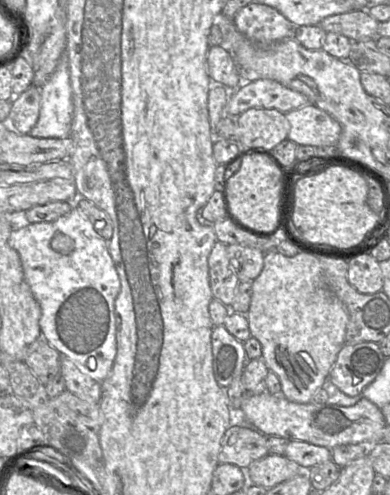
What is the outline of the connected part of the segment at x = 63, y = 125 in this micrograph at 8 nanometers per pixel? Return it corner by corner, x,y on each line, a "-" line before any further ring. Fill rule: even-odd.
67,53
41,88
39,118
29,134
39,138
70,138
74,103

